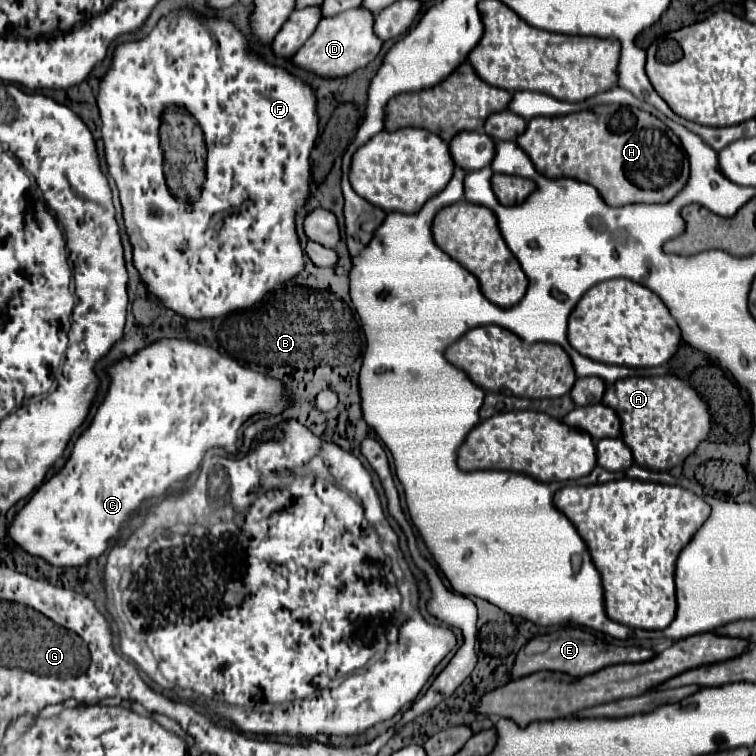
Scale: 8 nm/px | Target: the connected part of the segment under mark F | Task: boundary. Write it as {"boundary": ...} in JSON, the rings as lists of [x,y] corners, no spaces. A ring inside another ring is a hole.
{"boundary":[[[192,10],[164,16],[144,40],[116,48],[112,68],[100,82],[98,108],[106,162],[120,190],[124,226],[134,248],[134,266],[148,290],[170,310],[192,320],[244,310],[304,268],[294,214],[296,200],[306,200],[310,192],[308,156],[318,136],[316,96],[308,84],[250,54],[246,38],[232,22],[200,18]],[[170,104],[182,106],[200,124],[208,150],[206,180],[200,198],[192,204],[176,198],[164,178],[158,132],[162,114]]]}

